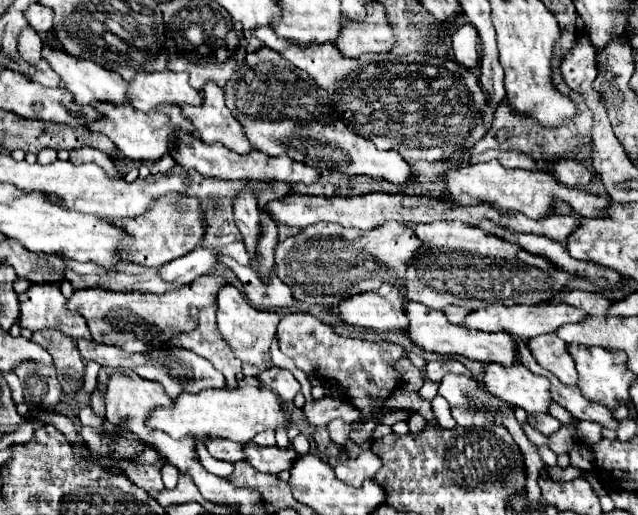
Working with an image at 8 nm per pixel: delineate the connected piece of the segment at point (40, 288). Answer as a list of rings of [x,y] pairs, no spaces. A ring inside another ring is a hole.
[[[58,283],[32,285],[20,299],[20,325],[30,331],[58,329],[72,339],[92,339],[84,317],[72,313],[66,303]]]

